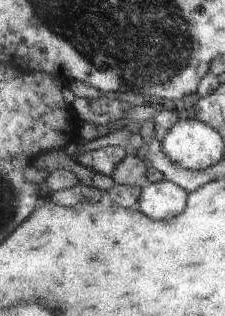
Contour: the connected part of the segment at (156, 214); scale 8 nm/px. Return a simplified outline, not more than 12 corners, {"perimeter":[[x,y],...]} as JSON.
{"perimeter":[[164,180],[142,191],[140,208],[170,220],[189,206],[190,193]]}

